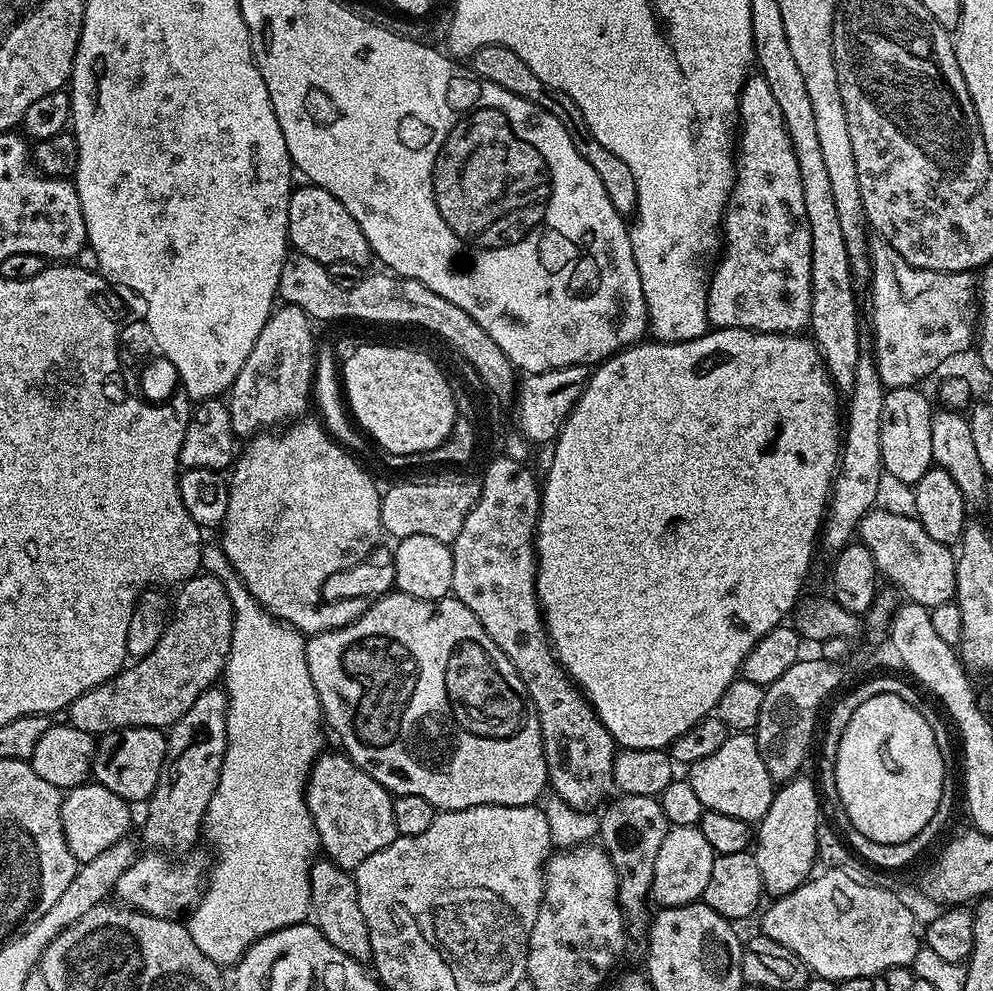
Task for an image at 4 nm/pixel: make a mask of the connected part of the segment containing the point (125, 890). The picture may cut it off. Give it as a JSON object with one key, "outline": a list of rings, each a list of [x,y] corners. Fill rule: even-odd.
{"outline":[[[164,854],[141,855],[131,868],[118,878],[114,896],[121,905],[135,908],[151,916],[179,917],[180,911],[191,909],[202,895],[200,872],[192,864],[175,864],[175,859]],[[120,899],[120,900],[119,900]]]}

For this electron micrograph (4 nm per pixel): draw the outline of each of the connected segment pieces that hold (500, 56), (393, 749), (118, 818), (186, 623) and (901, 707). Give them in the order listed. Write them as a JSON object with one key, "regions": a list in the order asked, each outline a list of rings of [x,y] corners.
{"regions":[[[[501,44],[482,46],[477,52],[472,53],[470,63],[473,68],[471,71],[479,79],[494,82],[498,86],[502,86],[502,90],[510,90],[510,94],[524,96],[530,102],[534,102],[545,108],[550,114],[554,114],[554,118],[558,118],[558,122],[562,122],[562,126],[566,126],[566,134],[570,134],[570,142],[574,142],[578,154],[582,154],[582,158],[586,158],[586,162],[590,162],[590,166],[594,166],[594,170],[598,170],[598,178],[602,178],[602,186],[606,186],[606,194],[610,194],[610,202],[614,202],[614,210],[618,210],[618,214],[625,218],[631,217],[635,213],[638,186],[634,186],[634,174],[630,174],[626,162],[622,162],[622,158],[618,158],[618,154],[610,154],[610,150],[606,150],[606,146],[602,146],[602,142],[598,142],[598,138],[594,138],[594,134],[590,134],[590,126],[586,126],[586,122],[582,118],[582,110],[578,110],[578,106],[574,106],[572,99],[566,98],[566,94],[562,94],[562,90],[554,90],[544,84],[542,78],[538,78],[538,74],[534,74],[534,70],[530,70],[530,66],[526,66],[526,62],[522,62],[522,58],[518,58],[518,54],[514,54],[514,50]]],[[[393,590],[387,596],[379,597],[369,603],[368,608],[353,624],[345,628],[335,628],[332,632],[317,632],[307,641],[306,662],[310,666],[310,678],[314,682],[314,690],[318,690],[320,709],[324,711],[327,727],[336,731],[338,739],[344,743],[343,751],[349,760],[366,770],[370,778],[387,788],[396,796],[418,794],[418,798],[426,798],[438,810],[457,812],[483,804],[498,806],[529,806],[537,803],[536,799],[549,787],[548,767],[544,757],[544,743],[540,733],[540,719],[536,707],[530,697],[522,678],[514,670],[510,658],[494,646],[494,642],[486,634],[486,630],[466,610],[466,606],[455,598],[442,600],[419,600],[406,593]]],[[[85,782],[76,788],[69,788],[63,793],[64,801],[62,802],[62,830],[66,834],[66,846],[70,846],[70,854],[78,862],[98,858],[104,850],[110,850],[120,840],[129,835],[128,827],[132,824],[132,812],[129,801],[118,798],[114,790],[106,790],[106,786],[95,782]]],[[[197,574],[179,585],[177,592],[180,593],[176,600],[174,596],[174,615],[154,651],[129,663],[115,676],[68,705],[67,723],[93,734],[119,732],[121,728],[167,730],[194,706],[198,694],[221,679],[228,667],[236,613],[230,594],[226,594],[226,586],[218,578]]],[[[878,694],[874,698],[866,698],[866,702],[862,702],[862,706],[858,706],[858,710],[854,710],[854,716],[850,718],[850,722],[846,722],[846,730],[842,730],[840,741],[836,747],[836,785],[838,786],[840,805],[846,810],[854,830],[866,834],[866,838],[870,838],[874,842],[897,844],[917,836],[927,822],[930,821],[930,818],[933,817],[935,810],[939,806],[939,799],[942,798],[942,794],[946,791],[946,784],[944,784],[946,757],[939,753],[941,741],[936,738],[936,732],[932,729],[931,722],[915,708],[916,706],[913,701],[906,700],[904,697],[895,694]]]]}

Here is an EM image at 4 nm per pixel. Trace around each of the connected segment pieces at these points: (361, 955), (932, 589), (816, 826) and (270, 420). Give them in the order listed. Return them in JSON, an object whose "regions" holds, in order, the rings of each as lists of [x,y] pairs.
{"regions":[[[[317,859],[311,868],[311,900],[314,922],[330,944],[360,963],[369,963],[372,958],[369,928],[357,902],[355,879],[331,860]]],[[[880,507],[869,510],[858,527],[859,543],[870,550],[877,573],[881,577],[889,576],[893,580],[889,581],[903,595],[905,592],[913,604],[921,604],[931,610],[953,603],[956,595],[956,556],[953,549],[942,542],[934,542],[934,538],[922,530],[920,521],[911,515],[899,516]]],[[[797,774],[775,789],[770,810],[758,821],[758,827],[754,832],[754,855],[758,862],[758,870],[762,870],[765,893],[772,898],[790,894],[798,886],[802,886],[804,881],[813,875],[812,863],[815,865],[818,860],[816,835],[822,826],[820,793],[815,779],[811,775],[804,775]]],[[[293,304],[277,307],[266,326],[262,326],[262,334],[258,334],[250,358],[246,358],[242,370],[238,370],[238,378],[234,378],[226,400],[237,437],[251,438],[265,430],[275,429],[272,428],[275,424],[287,425],[307,413],[304,411],[308,402],[310,406],[314,392],[318,345],[317,338],[312,337],[312,327],[313,321]]]]}

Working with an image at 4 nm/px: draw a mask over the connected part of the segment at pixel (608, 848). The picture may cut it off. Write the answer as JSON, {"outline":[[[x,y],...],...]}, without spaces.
{"outline":[[[630,793],[616,797],[612,805],[609,803],[603,809],[604,816],[599,817],[598,840],[616,871],[616,900],[624,915],[627,939],[643,945],[648,939],[648,926],[653,918],[653,913],[648,912],[648,904],[654,882],[654,861],[658,858],[658,850],[666,839],[670,825],[656,796]]]}

